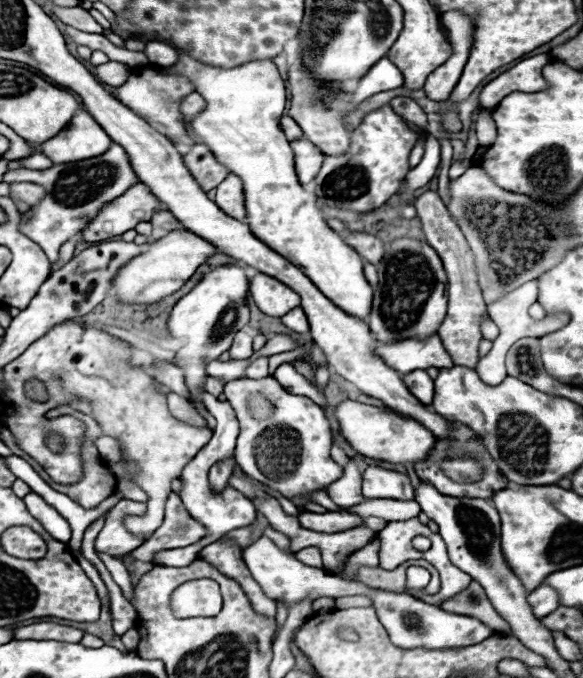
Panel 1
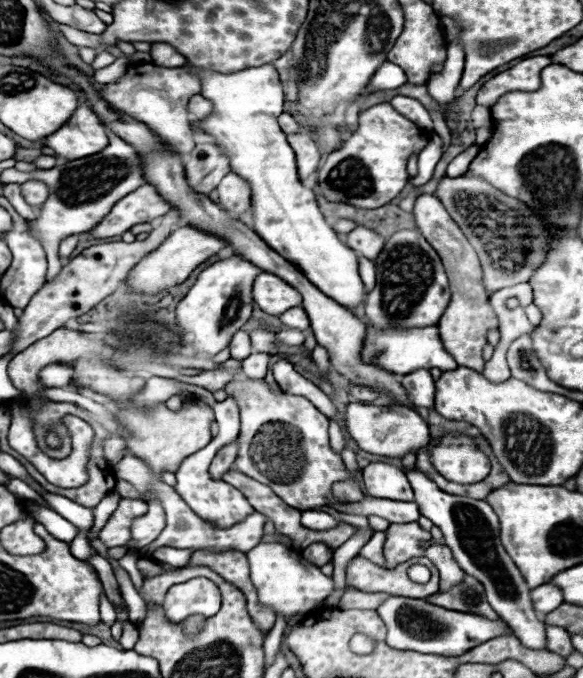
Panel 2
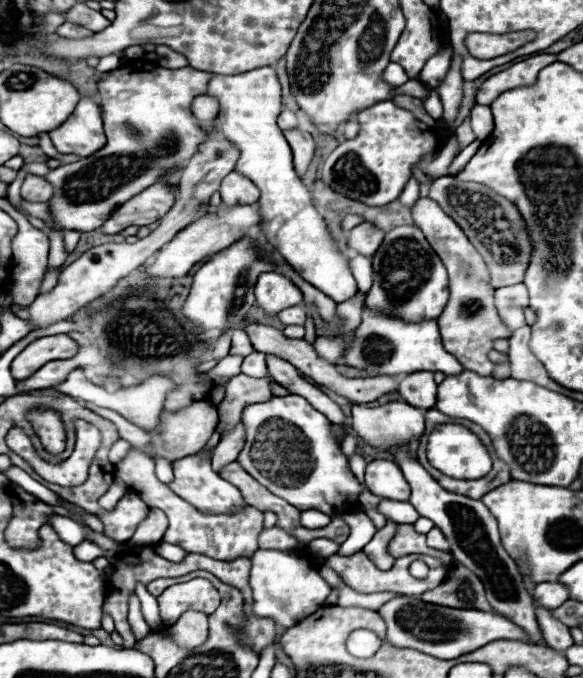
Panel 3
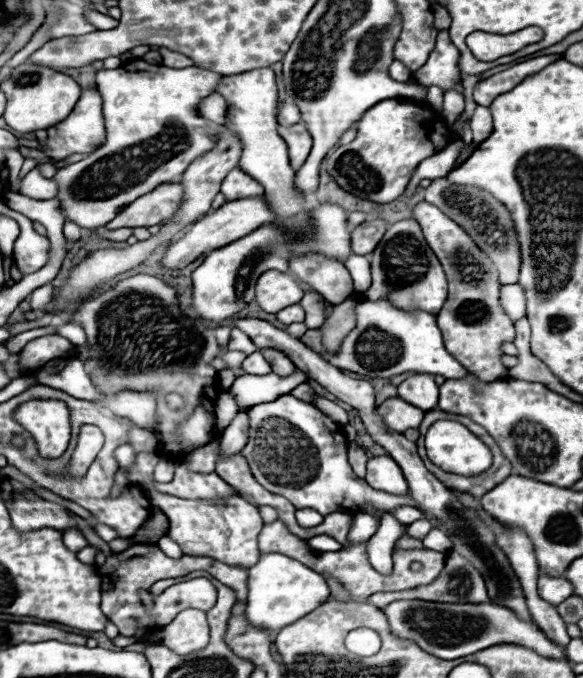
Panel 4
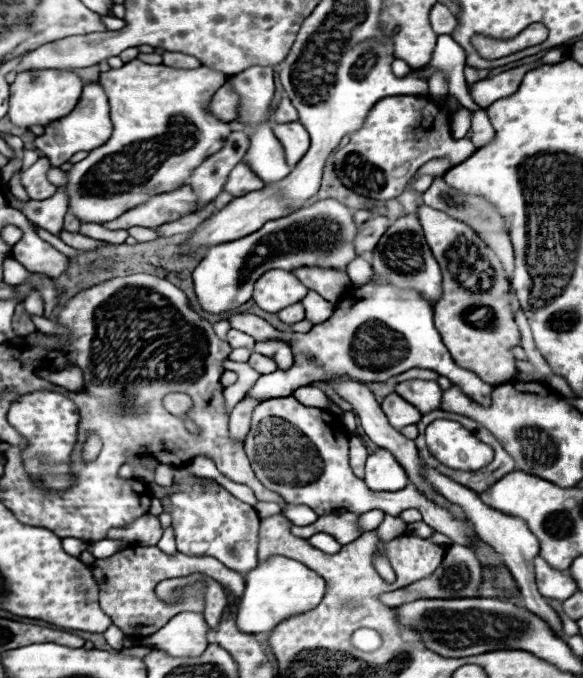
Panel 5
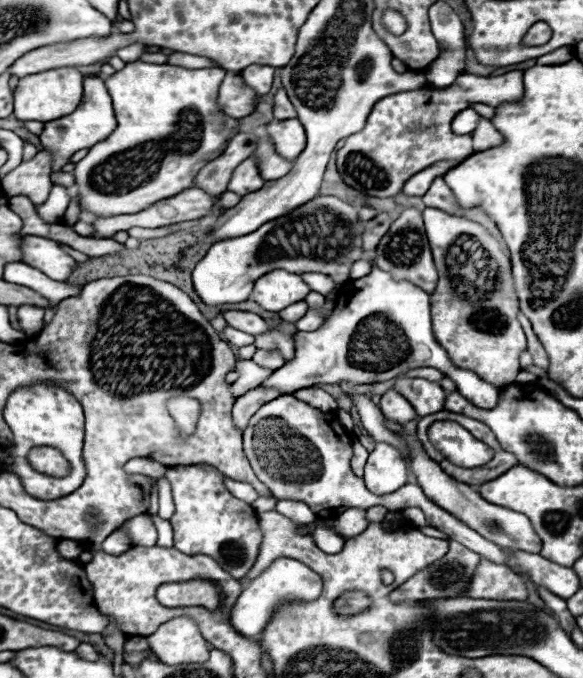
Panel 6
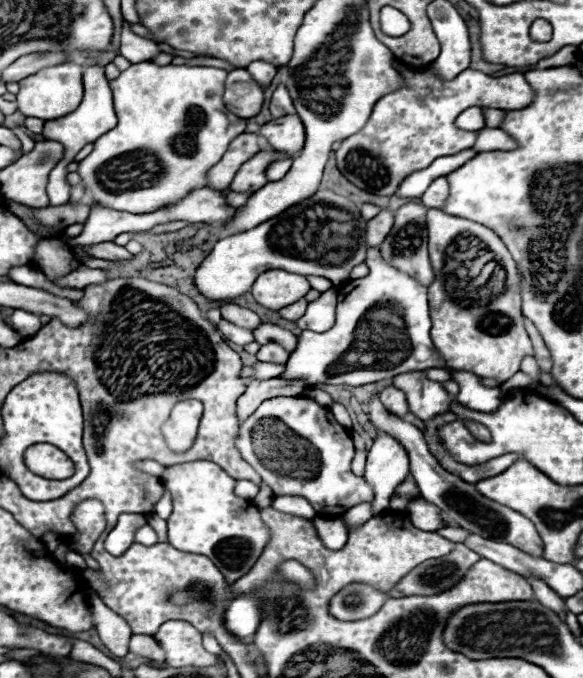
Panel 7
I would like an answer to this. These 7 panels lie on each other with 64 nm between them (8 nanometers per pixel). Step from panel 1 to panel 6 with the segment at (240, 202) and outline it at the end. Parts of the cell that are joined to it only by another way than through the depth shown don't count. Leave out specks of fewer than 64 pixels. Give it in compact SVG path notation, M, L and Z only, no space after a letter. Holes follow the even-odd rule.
M248 158L232 172L232 180L228 184L228 190L242 196L242 194L250 194L250 192L258 190L258 186L262 186L262 176L258 172L256 160Z

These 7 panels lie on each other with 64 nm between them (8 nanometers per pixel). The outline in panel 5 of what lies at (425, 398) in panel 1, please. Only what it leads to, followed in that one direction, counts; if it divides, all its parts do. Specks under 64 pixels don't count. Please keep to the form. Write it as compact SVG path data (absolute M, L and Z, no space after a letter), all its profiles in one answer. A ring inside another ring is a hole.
M406 380L396 386L396 394L414 404L422 414L440 408L442 390L436 380Z

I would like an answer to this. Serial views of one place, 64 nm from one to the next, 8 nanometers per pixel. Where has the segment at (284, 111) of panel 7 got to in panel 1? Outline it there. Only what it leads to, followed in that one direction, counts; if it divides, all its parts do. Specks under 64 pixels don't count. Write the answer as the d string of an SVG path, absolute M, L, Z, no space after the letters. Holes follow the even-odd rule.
M282 116L280 118L280 126L282 126L282 130L284 130L284 134L286 134L286 138L292 142L294 138L302 138L302 130L300 130L300 126L290 118L290 116Z

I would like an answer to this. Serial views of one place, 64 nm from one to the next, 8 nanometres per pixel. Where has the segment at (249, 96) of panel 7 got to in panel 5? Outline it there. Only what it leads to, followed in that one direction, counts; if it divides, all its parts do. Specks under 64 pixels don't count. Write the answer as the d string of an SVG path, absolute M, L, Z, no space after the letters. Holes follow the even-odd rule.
M222 86L216 94L214 100L210 100L210 112L218 118L218 120L226 120L232 122L236 116L236 108L238 108L238 96L234 90L230 90L230 86Z

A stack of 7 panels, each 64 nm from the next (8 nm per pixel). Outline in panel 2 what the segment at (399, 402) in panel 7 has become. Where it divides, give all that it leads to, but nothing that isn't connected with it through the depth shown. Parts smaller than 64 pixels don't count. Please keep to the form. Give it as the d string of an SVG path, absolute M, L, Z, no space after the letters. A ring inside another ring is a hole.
M348 404L344 412L346 428L352 440L370 454L404 458L410 452L418 452L430 444L430 432L426 420L416 412L404 406L366 406L366 404Z

